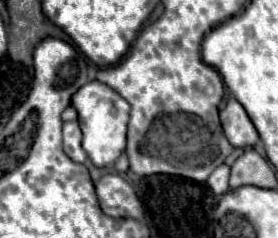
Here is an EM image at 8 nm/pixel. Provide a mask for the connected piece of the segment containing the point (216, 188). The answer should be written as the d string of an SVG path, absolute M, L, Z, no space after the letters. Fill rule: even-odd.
M227 164L217 166L206 183L214 194L225 194L229 190L229 166Z

